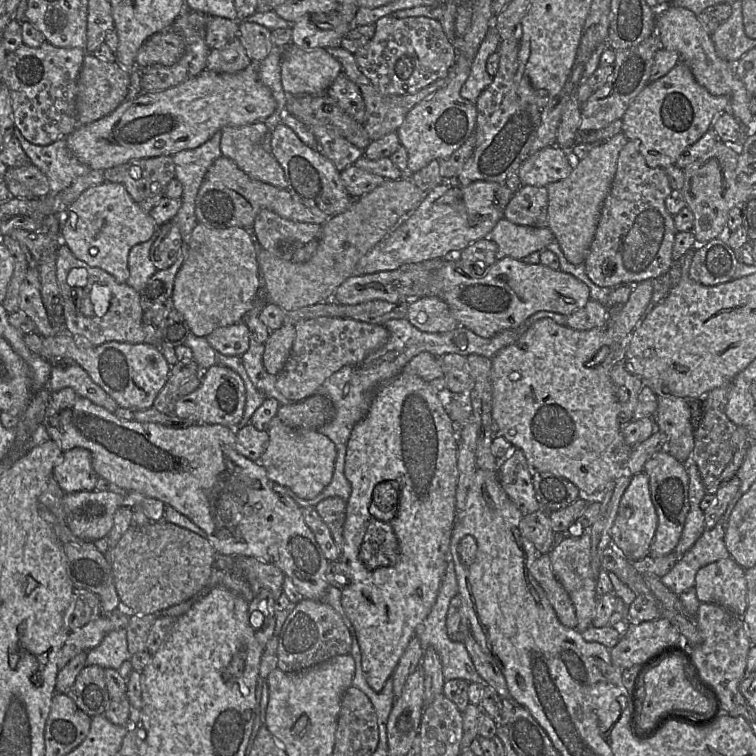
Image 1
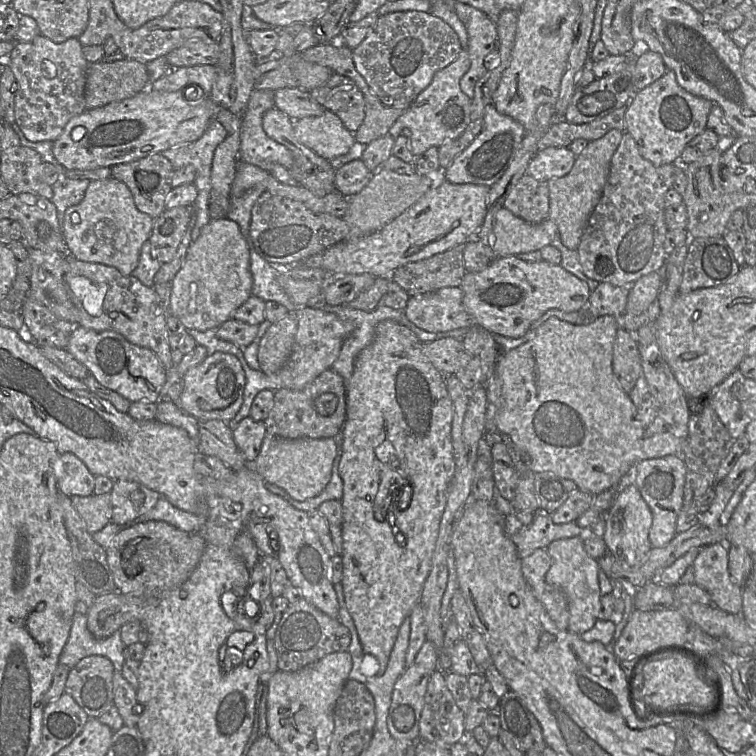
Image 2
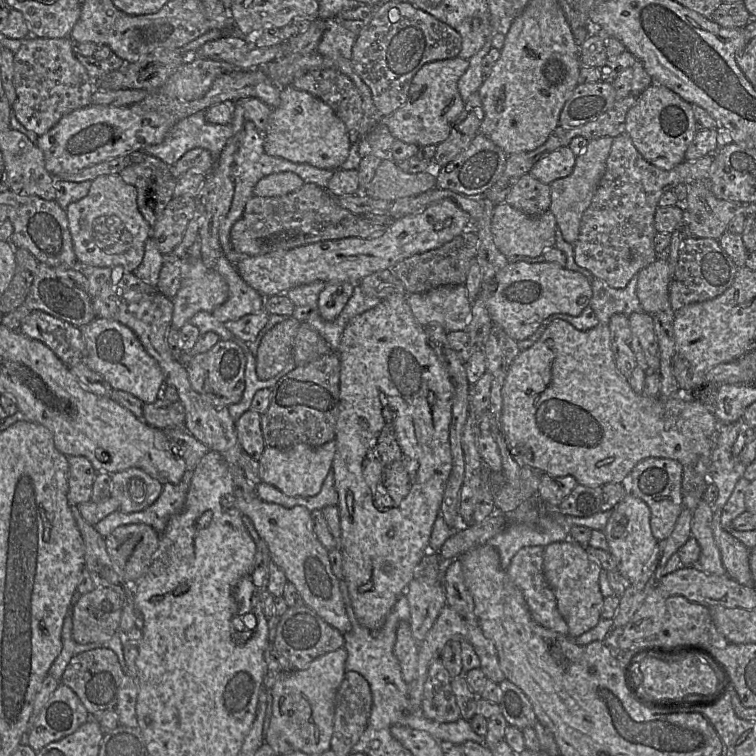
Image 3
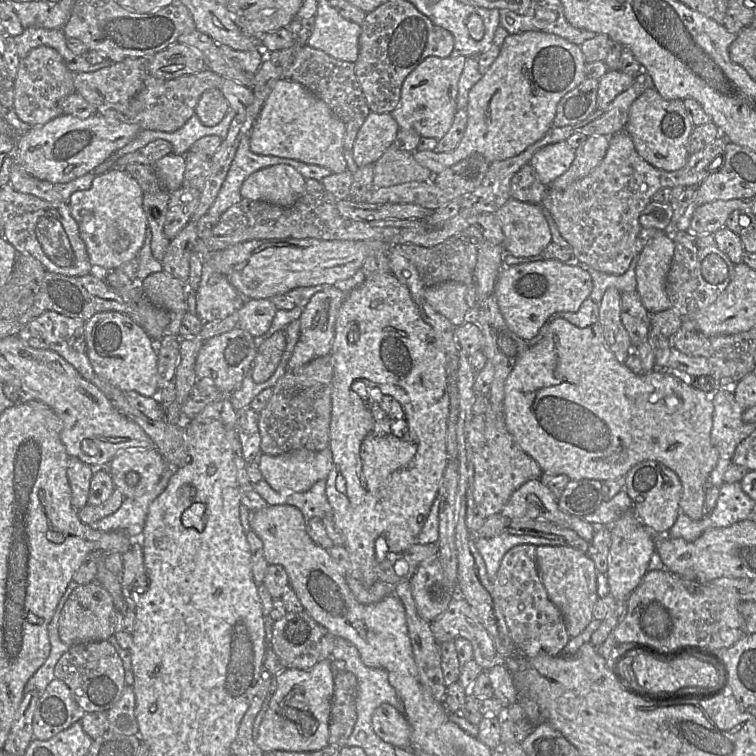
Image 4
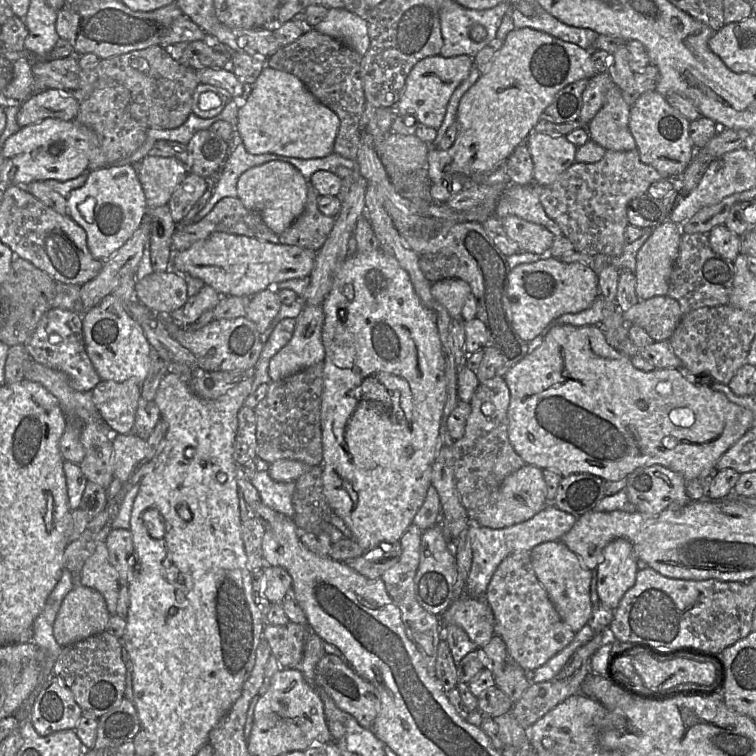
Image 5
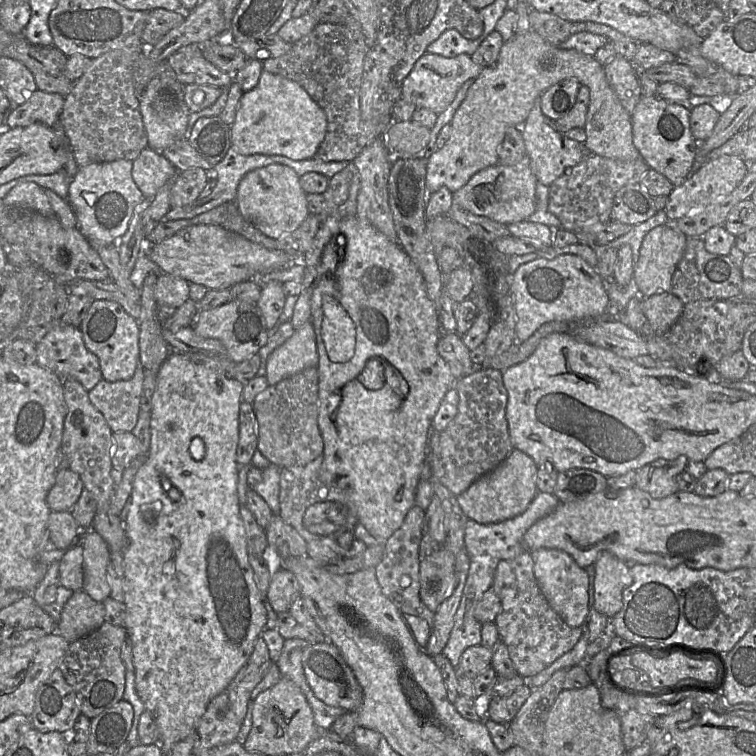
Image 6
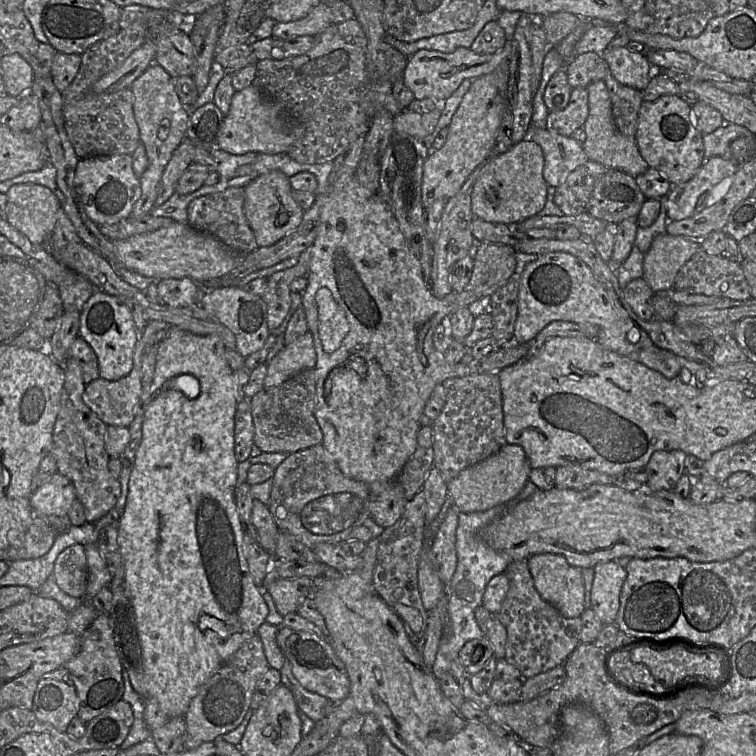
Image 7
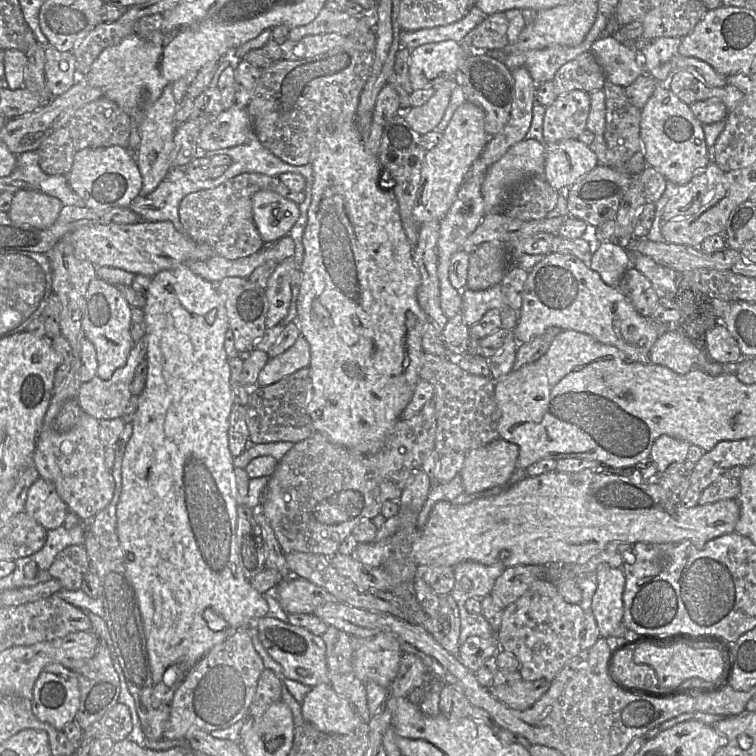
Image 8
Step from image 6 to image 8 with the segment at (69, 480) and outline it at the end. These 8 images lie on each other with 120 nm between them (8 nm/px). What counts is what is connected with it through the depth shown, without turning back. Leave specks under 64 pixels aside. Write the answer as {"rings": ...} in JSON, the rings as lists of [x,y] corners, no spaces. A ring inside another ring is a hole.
{"rings":[[[39,477],[28,490],[24,511],[46,530],[53,530],[63,525],[69,510],[55,485]]]}

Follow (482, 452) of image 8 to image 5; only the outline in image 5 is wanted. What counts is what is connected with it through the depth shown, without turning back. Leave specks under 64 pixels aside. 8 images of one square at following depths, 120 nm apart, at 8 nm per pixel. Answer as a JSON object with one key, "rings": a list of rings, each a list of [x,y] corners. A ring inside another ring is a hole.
{"rings":[[[526,464],[508,475],[482,507],[471,511],[470,517],[479,525],[493,529],[524,522],[531,519],[547,506],[549,502],[546,493],[543,470],[534,465]]]}

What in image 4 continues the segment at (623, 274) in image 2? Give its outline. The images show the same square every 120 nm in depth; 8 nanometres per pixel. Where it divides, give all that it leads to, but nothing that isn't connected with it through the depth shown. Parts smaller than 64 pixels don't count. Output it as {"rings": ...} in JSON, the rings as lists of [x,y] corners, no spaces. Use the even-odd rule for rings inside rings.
{"rings":[[[622,130],[610,137],[610,145],[600,165],[586,177],[573,182],[563,190],[547,186],[541,203],[549,210],[561,235],[570,244],[573,254],[579,262],[603,273],[622,275],[641,250],[638,239],[639,231],[642,228],[639,216],[646,205],[652,201],[652,196],[658,190],[666,187],[699,186],[709,175],[722,168],[725,161],[725,147],[728,143],[727,137],[721,134],[702,150],[690,154],[686,165],[681,169],[665,171],[646,162],[636,151],[630,135]]]}

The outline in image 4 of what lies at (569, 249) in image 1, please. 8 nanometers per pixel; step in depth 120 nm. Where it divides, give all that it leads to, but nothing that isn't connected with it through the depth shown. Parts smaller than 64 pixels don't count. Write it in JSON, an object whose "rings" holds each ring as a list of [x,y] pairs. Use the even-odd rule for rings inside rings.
{"rings":[[[592,135],[576,149],[575,159],[570,168],[561,176],[557,177],[549,185],[550,187],[563,190],[575,181],[586,177],[604,159],[610,137],[604,135]]]}

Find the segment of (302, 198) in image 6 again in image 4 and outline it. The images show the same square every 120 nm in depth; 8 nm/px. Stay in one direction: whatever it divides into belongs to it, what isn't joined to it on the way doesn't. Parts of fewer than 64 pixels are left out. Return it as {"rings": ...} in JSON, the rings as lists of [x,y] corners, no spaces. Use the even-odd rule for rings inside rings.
{"rings":[[[277,164],[252,173],[243,182],[242,198],[292,206],[305,192],[305,178],[292,166]]]}

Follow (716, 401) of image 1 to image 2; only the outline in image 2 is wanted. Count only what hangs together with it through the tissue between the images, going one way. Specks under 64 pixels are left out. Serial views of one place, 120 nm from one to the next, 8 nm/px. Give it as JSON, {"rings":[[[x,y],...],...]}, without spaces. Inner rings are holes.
{"rings":[[[711,403],[699,416],[692,416],[689,422],[689,436],[686,440],[682,459],[686,465],[686,479],[684,484],[683,505],[677,517],[676,534],[688,530],[697,523],[698,501],[709,488],[714,487],[714,478],[721,462],[728,455],[735,439],[720,420]]]}

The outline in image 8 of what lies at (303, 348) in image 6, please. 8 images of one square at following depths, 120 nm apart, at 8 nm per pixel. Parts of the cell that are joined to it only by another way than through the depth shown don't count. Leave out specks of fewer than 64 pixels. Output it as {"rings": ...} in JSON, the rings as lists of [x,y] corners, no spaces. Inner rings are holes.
{"rings":[[[303,336],[284,353],[270,358],[258,377],[258,386],[268,386],[310,364],[310,347]]]}

